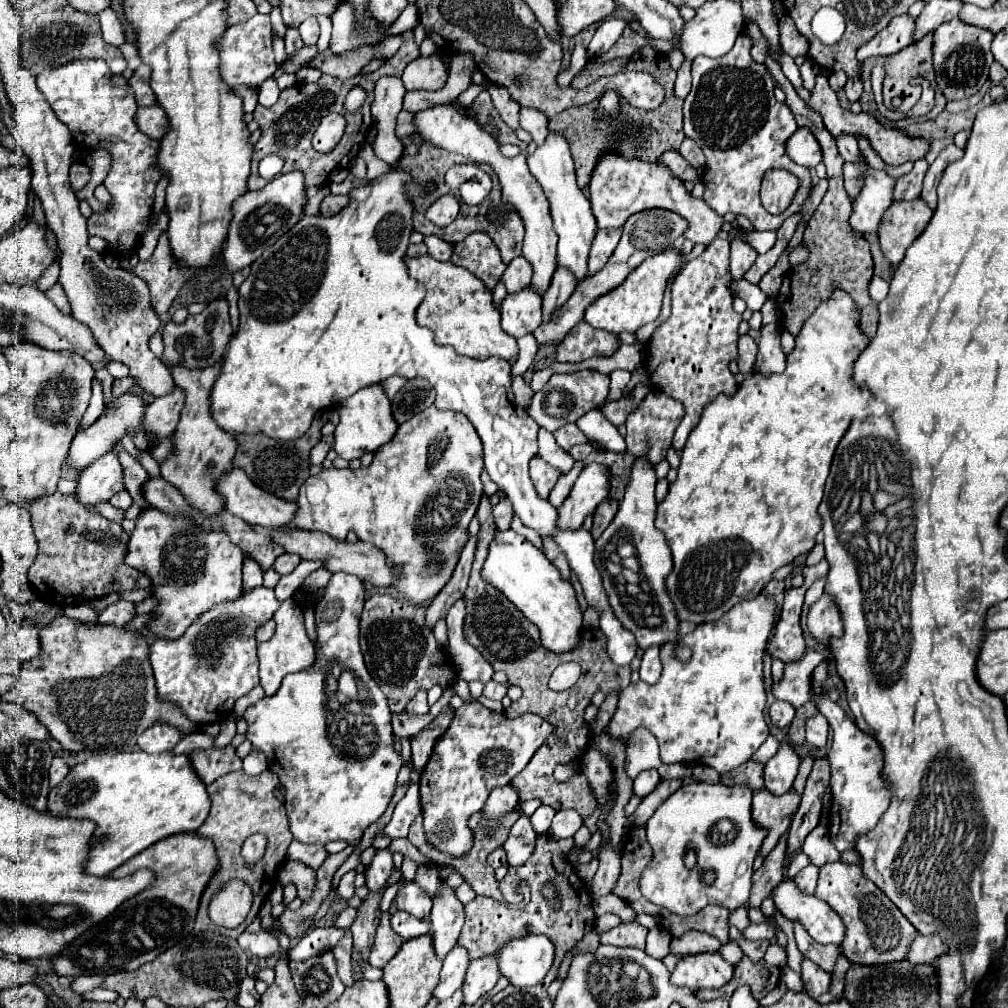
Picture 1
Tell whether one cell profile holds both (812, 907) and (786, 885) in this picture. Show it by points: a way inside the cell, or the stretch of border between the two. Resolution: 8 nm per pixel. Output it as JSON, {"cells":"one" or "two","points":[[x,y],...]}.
{"cells":"one","points":[[804,908]]}

